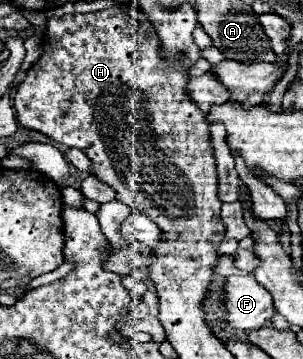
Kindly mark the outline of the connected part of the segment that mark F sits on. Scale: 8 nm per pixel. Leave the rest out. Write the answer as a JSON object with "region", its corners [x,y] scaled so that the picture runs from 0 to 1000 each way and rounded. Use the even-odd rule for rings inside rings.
{"region":[[[756,769],[736,797],[736,897],[789,919],[842,919],[894,903],[908,852],[894,819],[828,769]]]}

